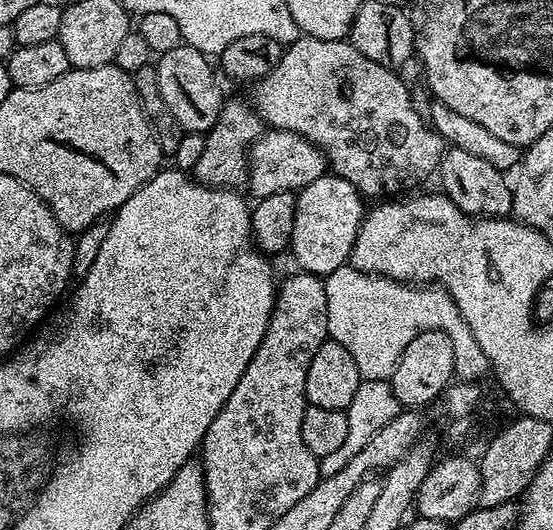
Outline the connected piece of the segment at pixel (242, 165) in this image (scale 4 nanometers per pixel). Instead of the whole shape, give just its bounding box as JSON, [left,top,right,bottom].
[194,99,265,189]

